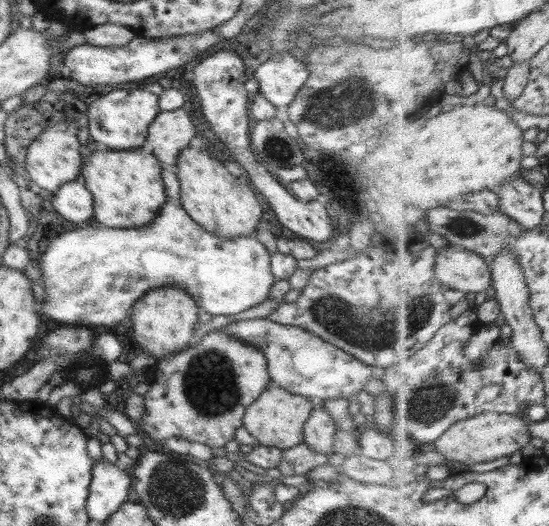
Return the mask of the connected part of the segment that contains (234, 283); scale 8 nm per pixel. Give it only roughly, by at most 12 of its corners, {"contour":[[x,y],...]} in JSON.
{"contour":[[176,200],[140,227],[79,224],[41,257],[45,320],[113,326],[148,290],[203,315],[267,300],[255,235]]}

